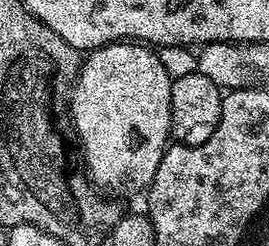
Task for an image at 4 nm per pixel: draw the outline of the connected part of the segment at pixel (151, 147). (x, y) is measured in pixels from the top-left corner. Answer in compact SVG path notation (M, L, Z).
M140 41L107 43L104 47L97 47L81 62L80 74L72 84L70 127L74 135L76 131L77 137L80 138L80 147L84 150L83 166L91 182L105 192L143 192L152 182L154 173L170 146L173 76L168 75L163 61L155 53L157 54L151 46Z

